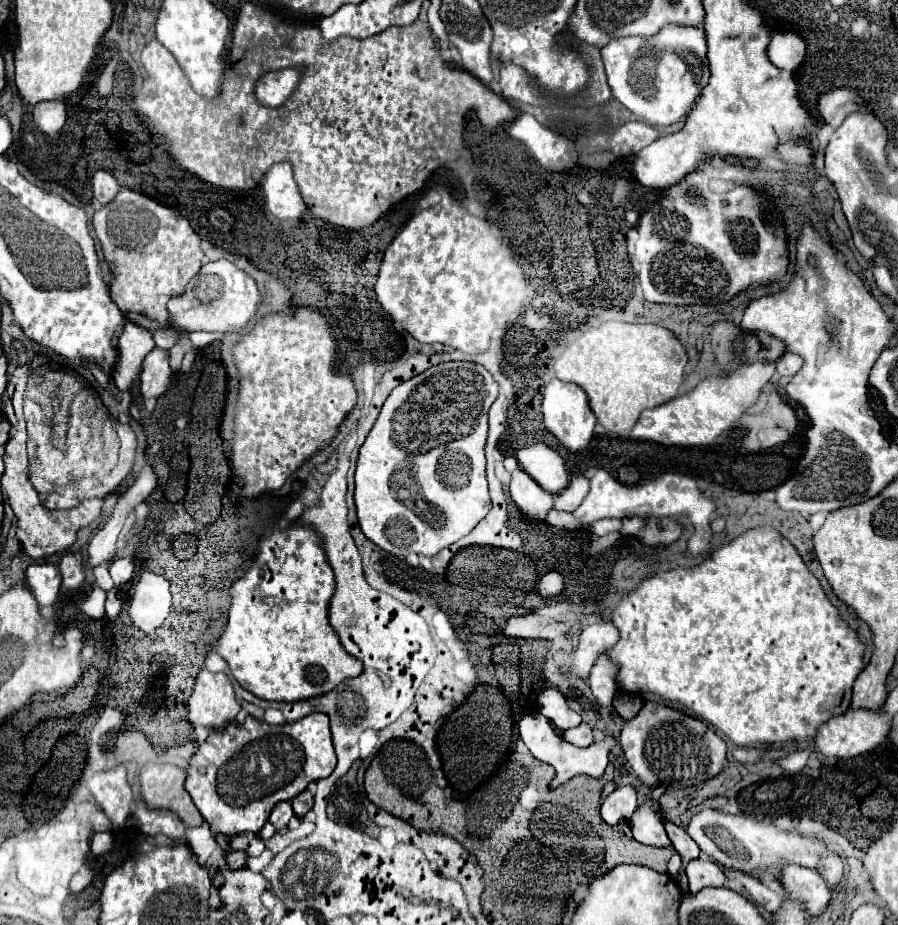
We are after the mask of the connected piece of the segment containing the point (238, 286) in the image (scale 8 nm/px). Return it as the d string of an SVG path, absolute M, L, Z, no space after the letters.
M215 261L207 263L199 269L199 273L189 281L181 295L173 295L167 303L169 321L175 331L239 331L243 329L249 319L255 315L259 305L259 289L255 281L235 267L231 261Z

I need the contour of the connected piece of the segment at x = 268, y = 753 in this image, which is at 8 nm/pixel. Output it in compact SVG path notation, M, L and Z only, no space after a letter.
M313 713L301 721L285 725L269 725L249 715L243 723L229 721L223 731L211 731L207 741L197 747L189 761L185 791L191 795L203 819L211 825L213 835L257 833L279 801L291 801L303 793L311 781L329 777L335 769L335 763L337 759L331 743L329 717L325 713Z

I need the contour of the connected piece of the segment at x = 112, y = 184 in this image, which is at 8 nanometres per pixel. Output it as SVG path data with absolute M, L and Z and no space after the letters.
M97 171L97 173L91 177L91 189L93 189L95 199L97 199L101 205L107 205L107 203L113 201L113 197L117 195L119 183L115 181L113 175L107 175L107 171Z

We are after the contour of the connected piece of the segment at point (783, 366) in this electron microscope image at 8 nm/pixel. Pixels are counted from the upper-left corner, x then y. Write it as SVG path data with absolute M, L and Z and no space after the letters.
M785 353L777 361L777 373L787 375L787 377L793 377L797 373L797 369L801 369L801 367L803 367L803 359L799 355L793 355L793 353Z

